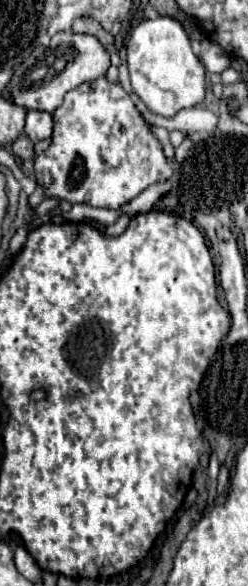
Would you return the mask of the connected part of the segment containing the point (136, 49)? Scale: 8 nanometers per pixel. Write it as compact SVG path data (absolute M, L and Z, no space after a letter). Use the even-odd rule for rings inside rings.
M169 16L143 20L133 28L127 42L127 66L133 92L155 114L173 116L181 108L193 108L205 98L205 68L193 54L183 26Z

